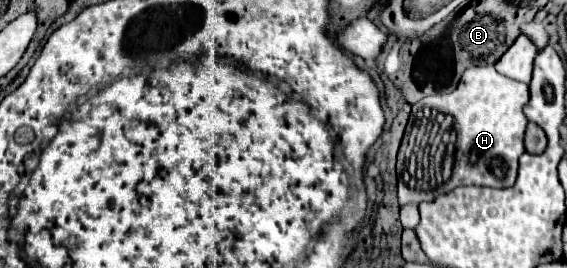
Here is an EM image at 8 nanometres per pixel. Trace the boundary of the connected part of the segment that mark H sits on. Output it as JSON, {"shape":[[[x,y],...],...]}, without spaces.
{"shape":[[[492,64],[486,66],[474,66],[468,68],[462,74],[462,80],[458,88],[450,94],[434,94],[426,104],[430,102],[430,108],[438,108],[438,112],[450,112],[454,116],[454,130],[458,134],[456,140],[456,186],[490,186],[490,188],[510,188],[516,182],[516,170],[518,170],[518,158],[522,154],[522,140],[526,130],[526,116],[522,112],[524,104],[528,102],[530,92],[528,86],[522,82],[516,82],[512,78],[506,78],[494,70]]]}

